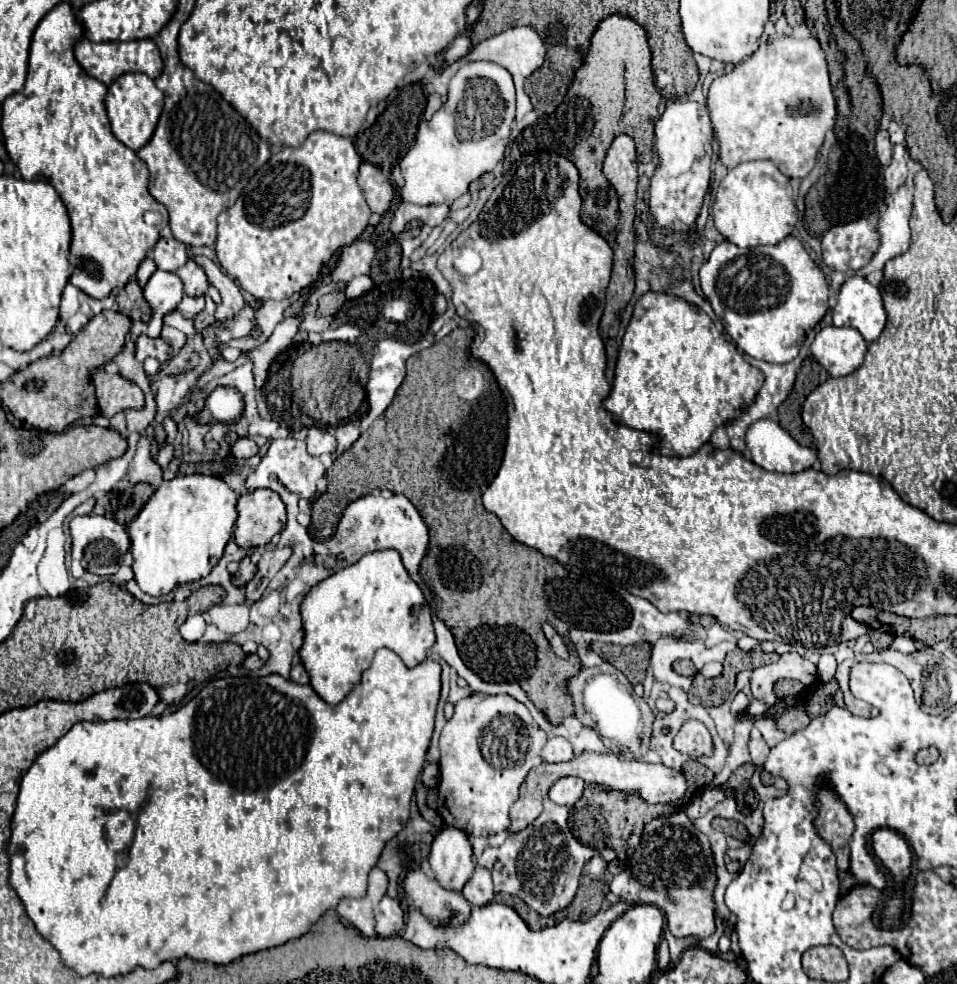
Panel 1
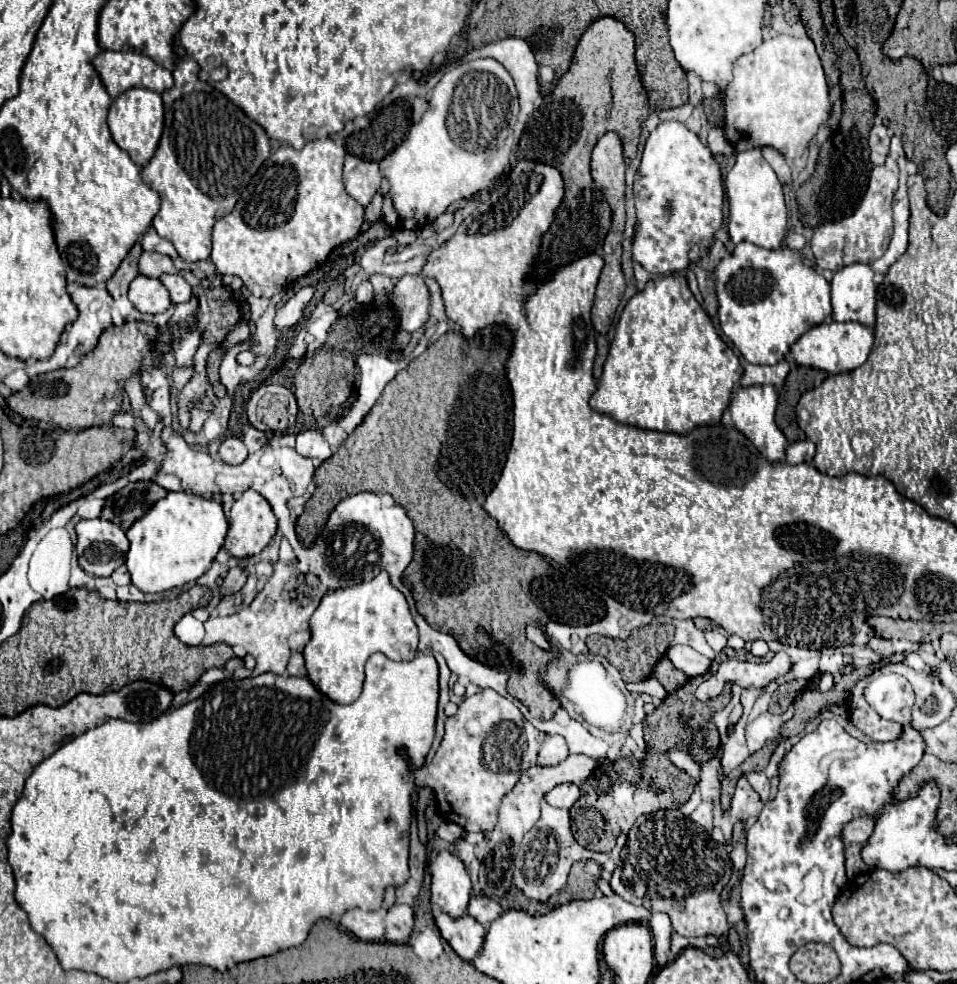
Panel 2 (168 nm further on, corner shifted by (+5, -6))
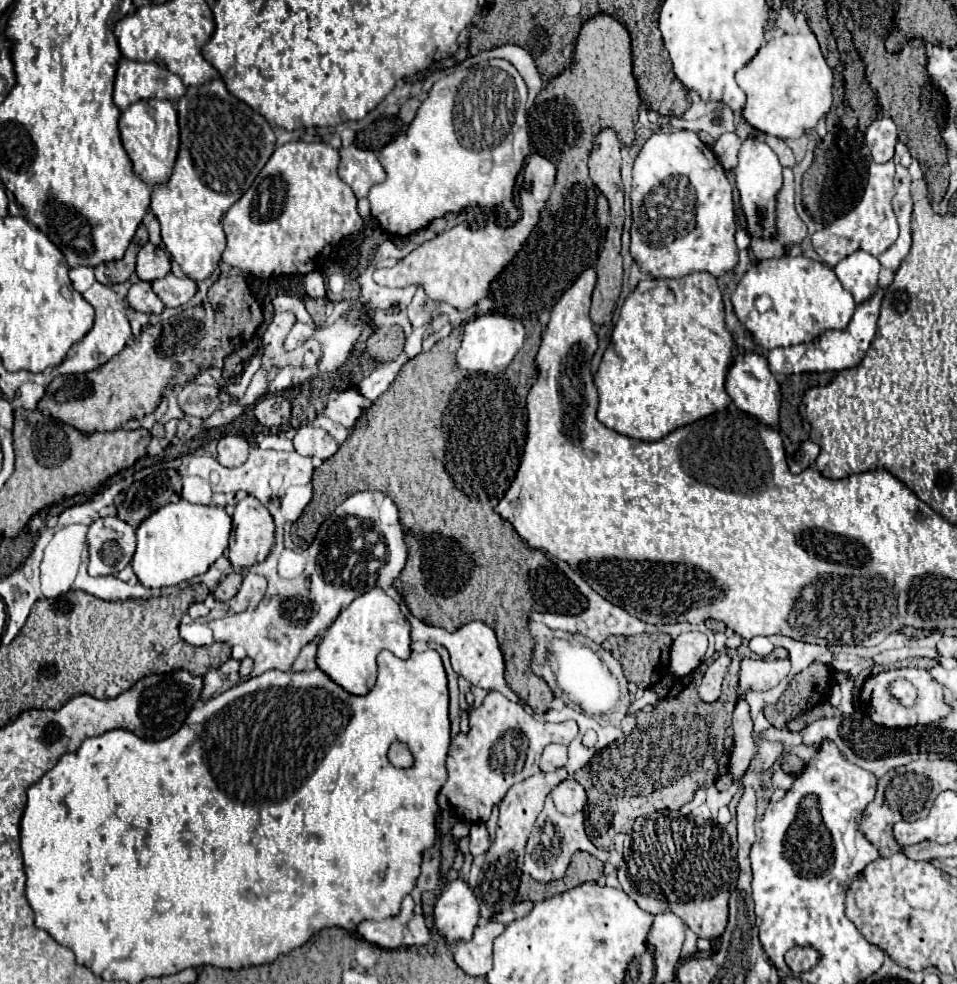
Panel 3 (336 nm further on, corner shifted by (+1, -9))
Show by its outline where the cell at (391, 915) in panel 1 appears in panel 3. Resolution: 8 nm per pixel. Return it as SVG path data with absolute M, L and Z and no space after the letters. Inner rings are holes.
M415 914L407 928L405 928L405 938L403 938L403 944L405 946L425 946L431 942L431 932L425 924L425 918L423 914Z

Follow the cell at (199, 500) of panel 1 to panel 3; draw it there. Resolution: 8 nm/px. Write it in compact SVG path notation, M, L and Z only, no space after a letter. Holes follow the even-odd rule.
M187 500L167 504L145 518L137 528L137 550L131 566L141 584L147 588L173 586L193 576L205 574L207 568L223 556L231 534L231 518L221 506L197 506Z

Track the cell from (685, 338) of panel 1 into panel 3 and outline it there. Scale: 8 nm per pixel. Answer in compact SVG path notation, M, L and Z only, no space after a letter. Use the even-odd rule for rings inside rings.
M697 272L677 280L641 280L625 298L611 342L597 374L593 376L599 394L599 422L623 436L655 442L685 424L727 408L731 398L725 392L725 376L733 358L733 346L735 344L725 326L725 308L715 276L709 272ZM659 284L663 284L663 302L655 294Z

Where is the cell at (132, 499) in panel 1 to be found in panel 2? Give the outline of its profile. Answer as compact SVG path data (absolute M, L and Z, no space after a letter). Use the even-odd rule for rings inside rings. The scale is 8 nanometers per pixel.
M137 481L123 487L119 493L109 497L103 509L103 519L113 521L123 531L127 531L141 515L145 515L157 499L165 497L167 491L155 481Z

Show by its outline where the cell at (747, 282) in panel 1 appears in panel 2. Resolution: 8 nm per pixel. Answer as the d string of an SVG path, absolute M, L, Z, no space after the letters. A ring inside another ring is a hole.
M789 233L783 241L781 249L759 249L751 243L739 243L735 251L721 259L715 267L715 297L719 303L717 315L721 323L721 331L733 341L739 353L753 365L775 365L783 361L791 349L791 345L807 333L807 329L823 323L831 315L831 297L829 283L813 269L803 263L801 249L805 247L805 239L801 235Z

